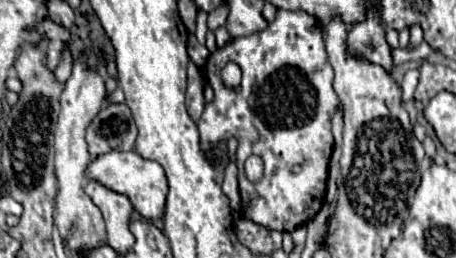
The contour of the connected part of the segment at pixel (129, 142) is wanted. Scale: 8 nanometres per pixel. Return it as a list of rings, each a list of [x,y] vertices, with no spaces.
[[[125,103],[101,109],[97,117],[89,123],[85,133],[91,157],[103,155],[111,149],[131,151],[135,147],[135,137],[137,137],[137,127]]]

